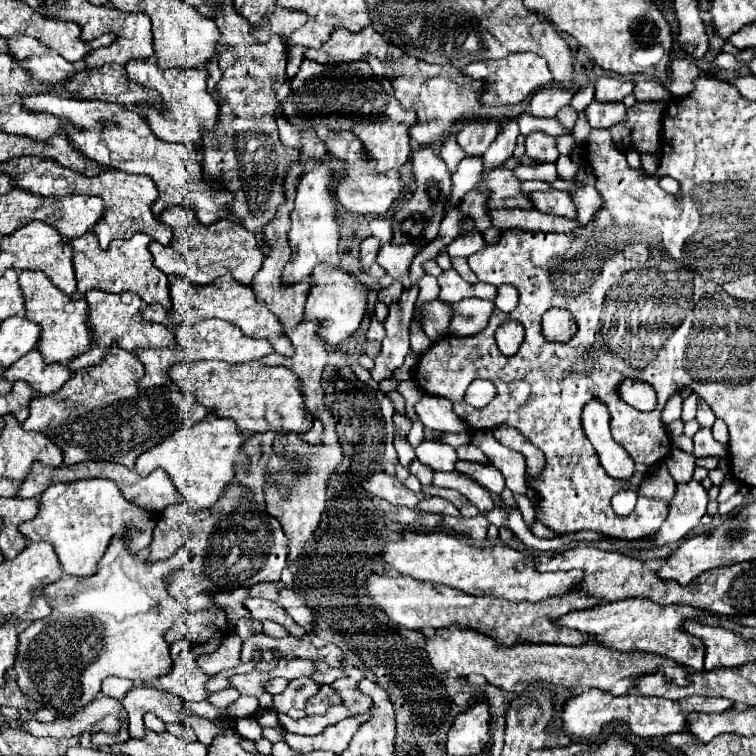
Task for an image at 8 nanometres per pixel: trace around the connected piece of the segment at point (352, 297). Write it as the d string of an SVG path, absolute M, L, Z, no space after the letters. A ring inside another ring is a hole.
M316 266L312 272L312 282L310 282L310 294L306 300L306 320L318 320L318 336L330 344L336 346L348 336L352 336L366 312L366 294L368 290L360 286L354 278L354 274L344 272L340 266L330 268L330 266Z

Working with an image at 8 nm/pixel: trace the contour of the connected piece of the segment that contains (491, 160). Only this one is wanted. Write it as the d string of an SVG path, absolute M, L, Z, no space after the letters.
M510 118L502 130L498 132L496 140L490 144L490 148L483 155L483 174L488 174L490 170L502 166L514 152L516 146L516 136L518 136L518 124L516 118Z

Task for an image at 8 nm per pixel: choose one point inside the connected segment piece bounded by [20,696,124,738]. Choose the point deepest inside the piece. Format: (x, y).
(101, 715)

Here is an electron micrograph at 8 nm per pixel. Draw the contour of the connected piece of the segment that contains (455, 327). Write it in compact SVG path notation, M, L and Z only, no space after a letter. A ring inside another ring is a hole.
M480 298L460 300L460 302L448 304L448 306L452 308L448 332L456 334L456 336L472 336L472 334L478 334L480 330L484 330L490 314L494 310L494 304L490 300L480 300Z

